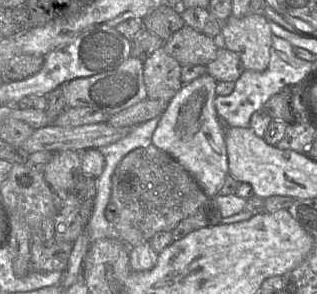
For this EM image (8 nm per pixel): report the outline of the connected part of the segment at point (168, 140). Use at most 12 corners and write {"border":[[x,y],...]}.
{"border":[[208,73],[169,101],[152,145],[214,198],[229,174]]}

